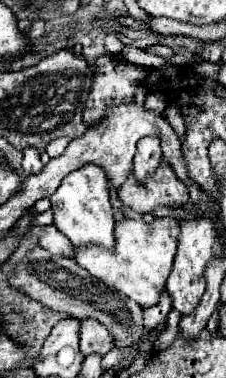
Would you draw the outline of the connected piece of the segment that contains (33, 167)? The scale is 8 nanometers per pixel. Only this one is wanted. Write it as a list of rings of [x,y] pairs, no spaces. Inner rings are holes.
[[[26,149],[24,151],[24,161],[22,161],[22,169],[28,173],[28,175],[36,175],[42,171],[42,161],[40,161],[40,155],[36,149]]]

